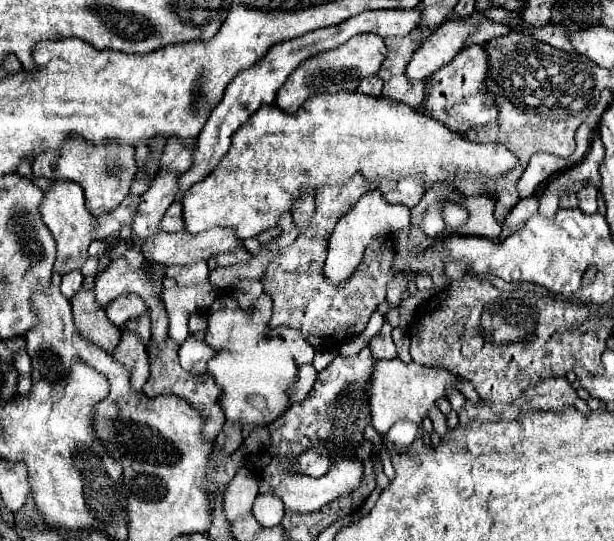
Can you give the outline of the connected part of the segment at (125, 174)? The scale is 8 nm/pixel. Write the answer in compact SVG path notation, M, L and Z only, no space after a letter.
M72 136L64 140L62 148L58 148L56 152L42 152L40 156L36 156L32 172L34 176L44 176L50 180L64 178L80 184L86 196L88 212L92 216L106 214L126 198L130 184L136 178L136 150L130 144L120 144L116 140L92 144L90 140L80 140L80 136Z

